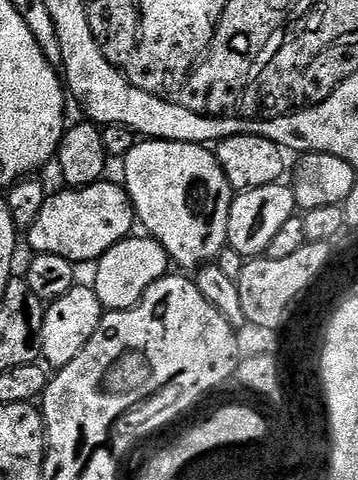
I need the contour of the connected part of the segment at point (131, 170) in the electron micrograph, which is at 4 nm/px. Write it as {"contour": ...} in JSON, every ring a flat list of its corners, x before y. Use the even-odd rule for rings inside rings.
{"contour":[[140,140,133,145,132,149,128,151,125,158,122,159,122,166,124,166,124,178,122,177,122,185,128,192,128,198,132,202,132,206,136,209,136,216,139,225,145,226,147,233,155,238,157,242,162,244,162,248,167,252,169,259,173,263,176,262,185,271,192,272,197,268,211,263,213,260,219,259,220,253,228,246,228,217,230,216,230,208,232,207,232,200,234,191,232,186,226,180,226,172,222,172,220,162,216,158,215,153,207,145,198,142,162,142,159,140]]}

